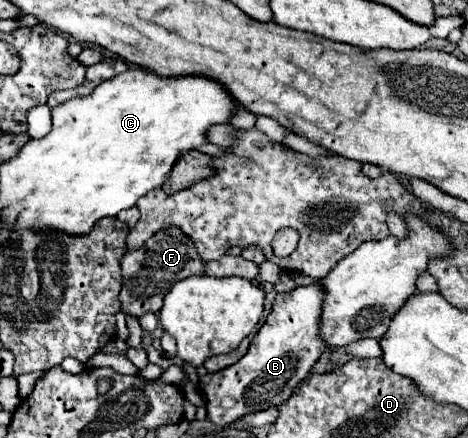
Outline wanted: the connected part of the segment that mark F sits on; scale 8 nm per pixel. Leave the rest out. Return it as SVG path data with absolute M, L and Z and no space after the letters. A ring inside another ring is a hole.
M164 228L156 232L140 250L126 252L122 256L122 290L120 302L122 312L140 318L146 312L160 312L166 292L178 282L192 274L200 274L204 262L198 258L194 244L180 228Z

